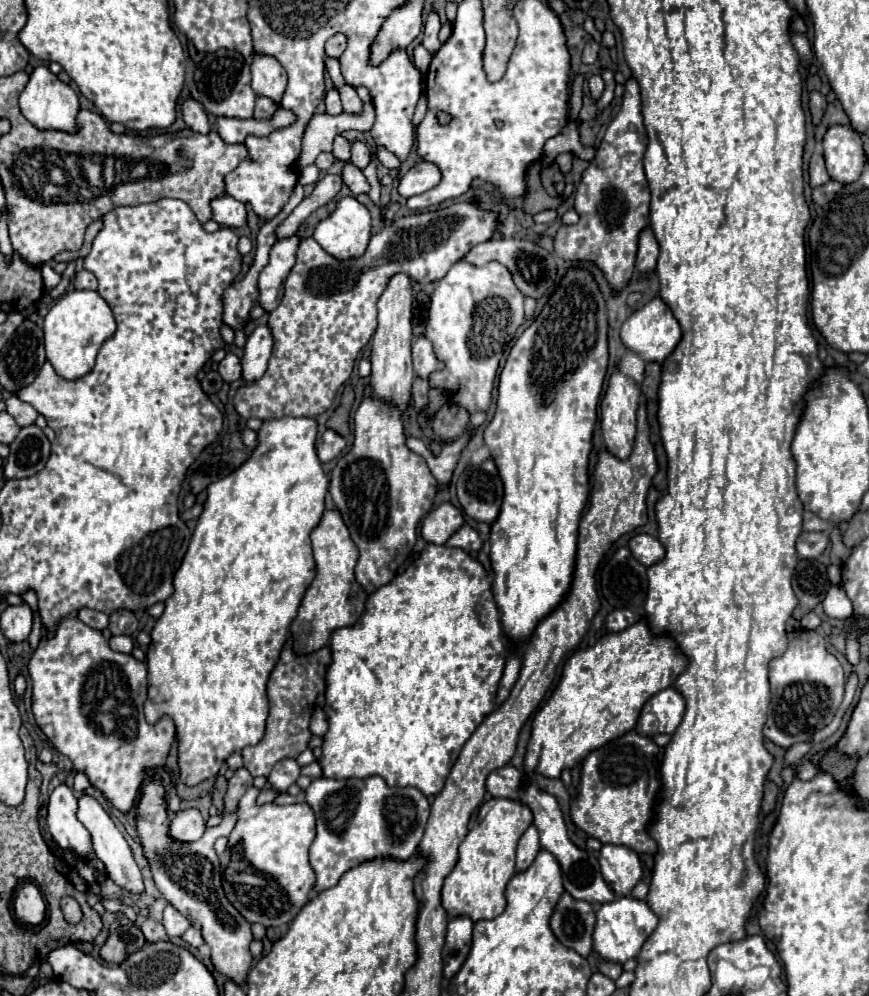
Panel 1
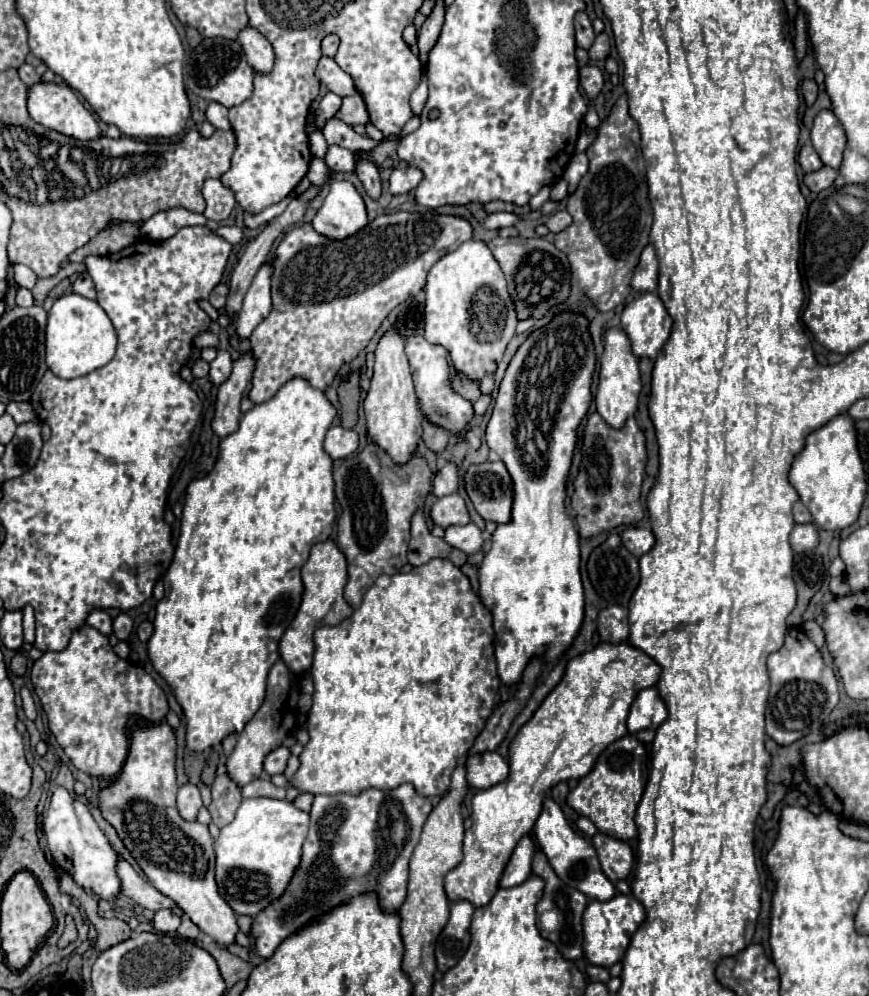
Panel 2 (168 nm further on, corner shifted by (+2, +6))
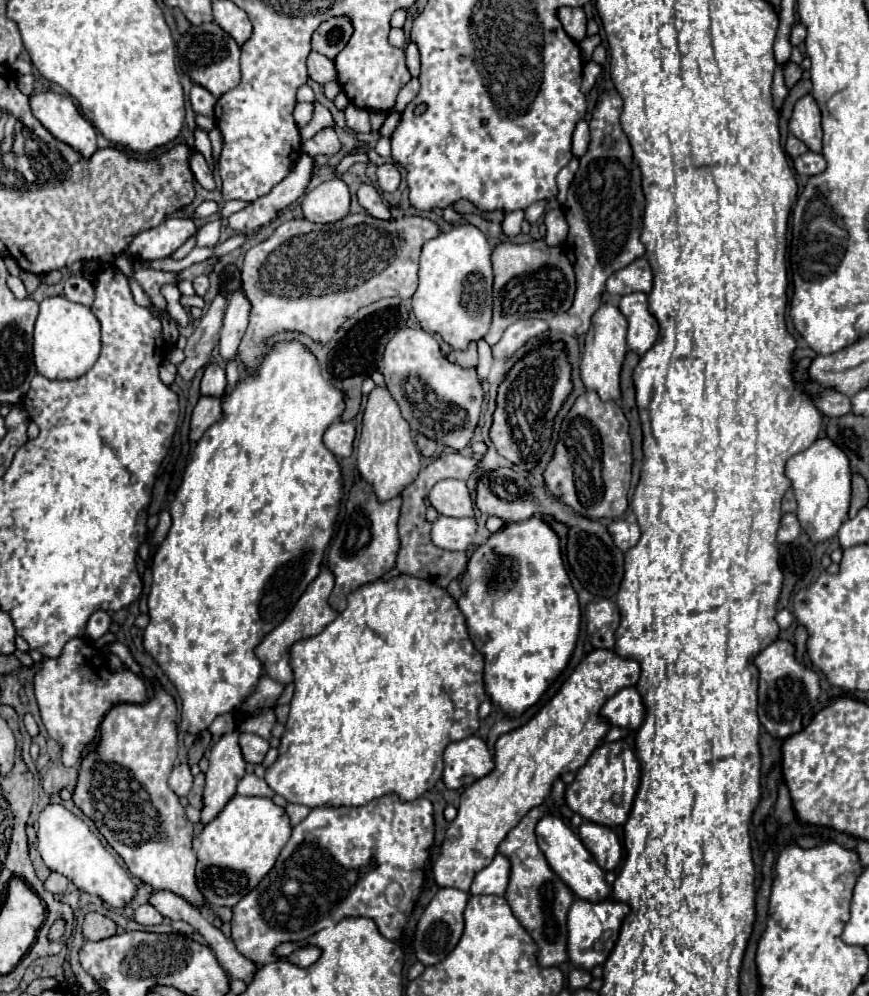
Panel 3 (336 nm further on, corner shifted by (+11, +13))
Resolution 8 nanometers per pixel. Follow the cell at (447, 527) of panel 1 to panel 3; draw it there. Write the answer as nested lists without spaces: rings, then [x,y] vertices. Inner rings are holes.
[[[439,481],[429,493],[429,503],[445,517],[473,517],[473,499],[465,481]]]

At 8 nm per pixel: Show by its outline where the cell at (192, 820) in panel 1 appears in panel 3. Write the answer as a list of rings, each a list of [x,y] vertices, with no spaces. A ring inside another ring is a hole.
[[[183,763],[183,765],[179,765],[171,771],[169,787],[175,791],[177,797],[187,797],[189,795],[191,787],[193,787],[193,775],[191,775],[187,763]]]

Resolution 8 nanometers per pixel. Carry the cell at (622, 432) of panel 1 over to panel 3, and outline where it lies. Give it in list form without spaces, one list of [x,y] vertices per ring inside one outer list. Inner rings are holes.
[[[603,303],[595,315],[591,317],[591,327],[585,337],[585,349],[583,349],[583,361],[581,361],[581,379],[589,391],[597,391],[601,401],[619,401],[621,399],[621,365],[625,361],[627,353],[627,321],[623,313],[611,305]]]

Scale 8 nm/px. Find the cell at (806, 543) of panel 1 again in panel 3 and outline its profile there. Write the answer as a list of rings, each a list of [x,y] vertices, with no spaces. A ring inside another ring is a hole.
[[[785,513],[783,519],[781,519],[781,527],[779,527],[779,533],[777,533],[777,541],[779,543],[791,543],[799,537],[801,533],[801,523],[797,519],[795,513]]]

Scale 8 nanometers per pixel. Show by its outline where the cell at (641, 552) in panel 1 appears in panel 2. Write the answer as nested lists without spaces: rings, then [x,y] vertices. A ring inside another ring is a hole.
[[[626,528],[622,532],[622,542],[636,558],[640,558],[654,546],[654,534],[648,528]]]

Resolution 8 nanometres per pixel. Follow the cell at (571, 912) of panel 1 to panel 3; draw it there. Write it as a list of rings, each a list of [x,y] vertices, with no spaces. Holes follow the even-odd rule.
[[[545,807],[531,809],[503,839],[503,843],[499,845],[499,853],[507,855],[511,861],[511,877],[505,899],[509,901],[515,917],[539,945],[539,963],[543,967],[551,967],[567,961],[567,911],[575,897],[573,891],[569,891],[569,887],[561,881],[561,877],[553,873],[545,855],[537,847],[535,823],[545,813]]]

